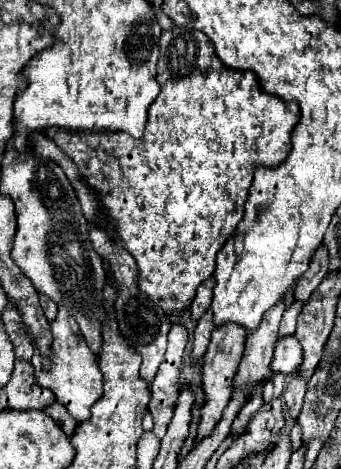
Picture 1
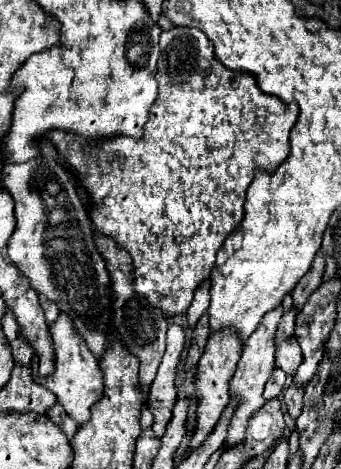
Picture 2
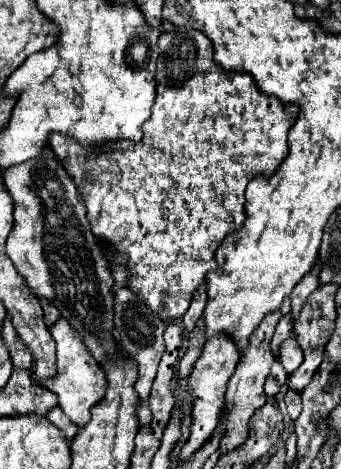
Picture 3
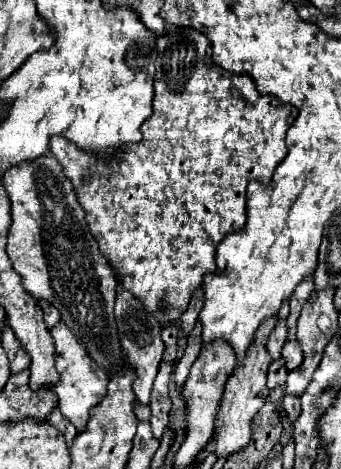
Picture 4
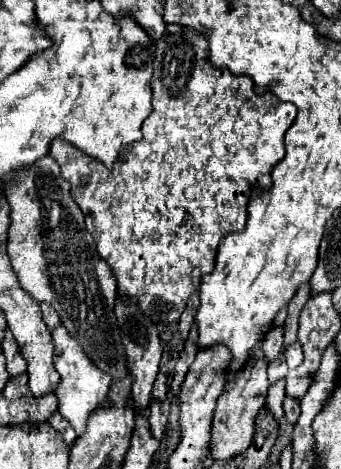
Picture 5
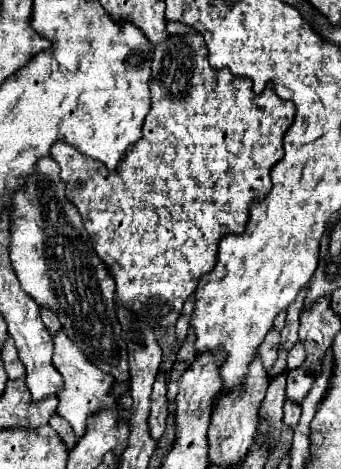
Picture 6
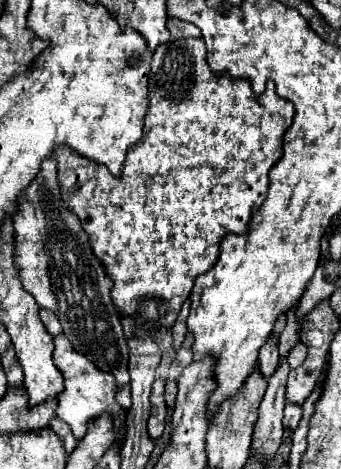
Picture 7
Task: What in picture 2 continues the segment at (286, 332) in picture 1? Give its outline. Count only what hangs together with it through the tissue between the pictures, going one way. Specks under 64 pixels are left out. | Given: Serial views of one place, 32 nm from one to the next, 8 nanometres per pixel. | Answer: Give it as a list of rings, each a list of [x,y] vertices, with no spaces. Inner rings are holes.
[[[296,308],[284,312],[284,316],[282,316],[282,320],[280,320],[280,326],[278,326],[278,332],[276,332],[276,342],[278,342],[278,340],[284,340],[284,338],[288,338],[288,336],[294,336],[296,316],[298,316],[298,310],[296,310]]]

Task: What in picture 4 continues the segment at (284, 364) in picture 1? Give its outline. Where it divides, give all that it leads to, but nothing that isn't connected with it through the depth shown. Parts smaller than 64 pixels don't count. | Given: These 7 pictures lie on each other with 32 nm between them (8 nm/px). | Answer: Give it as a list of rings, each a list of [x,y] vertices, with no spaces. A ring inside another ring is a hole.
[[[286,340],[286,344],[282,346],[282,358],[286,370],[296,370],[302,364],[302,348],[298,340]]]

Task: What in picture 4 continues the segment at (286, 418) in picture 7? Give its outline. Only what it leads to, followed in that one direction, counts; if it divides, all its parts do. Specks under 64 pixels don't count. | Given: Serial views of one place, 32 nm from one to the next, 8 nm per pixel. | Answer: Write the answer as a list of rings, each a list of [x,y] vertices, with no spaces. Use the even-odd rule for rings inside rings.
[[[284,394],[282,404],[284,404],[284,410],[286,410],[286,414],[288,414],[290,422],[294,422],[294,420],[300,416],[300,396]]]

